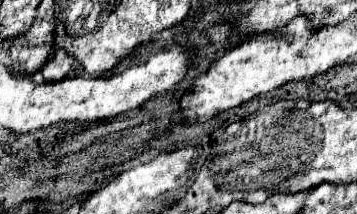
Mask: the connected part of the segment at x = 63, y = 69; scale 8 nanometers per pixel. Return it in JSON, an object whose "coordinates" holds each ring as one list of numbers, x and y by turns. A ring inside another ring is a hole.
{"coordinates":[[56,48,51,58,41,69,41,73,48,82,60,81,68,75,74,63,74,58,64,49]]}

